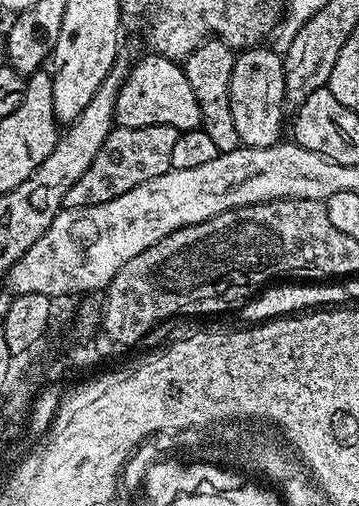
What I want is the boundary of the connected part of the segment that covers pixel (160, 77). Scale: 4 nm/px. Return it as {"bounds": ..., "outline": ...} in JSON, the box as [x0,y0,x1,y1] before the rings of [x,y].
{"bounds":[116,54,200,133],"outline":[[[147,54],[128,69],[128,77],[116,99],[116,124],[122,128],[174,126],[180,133],[200,127],[198,98],[186,82],[183,67],[164,56]]]}

